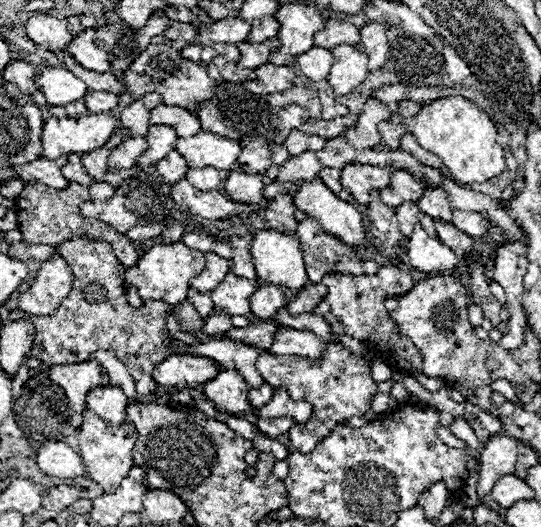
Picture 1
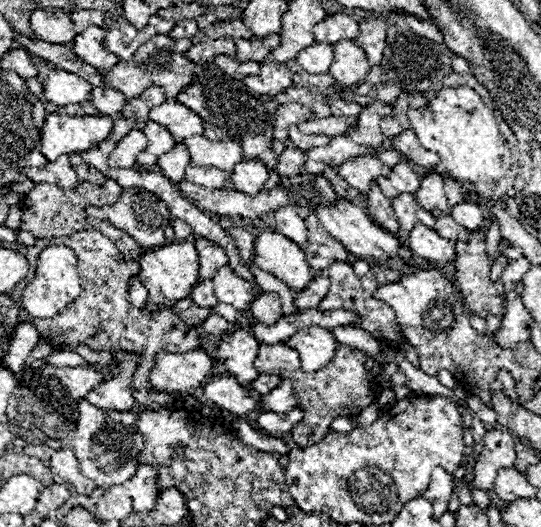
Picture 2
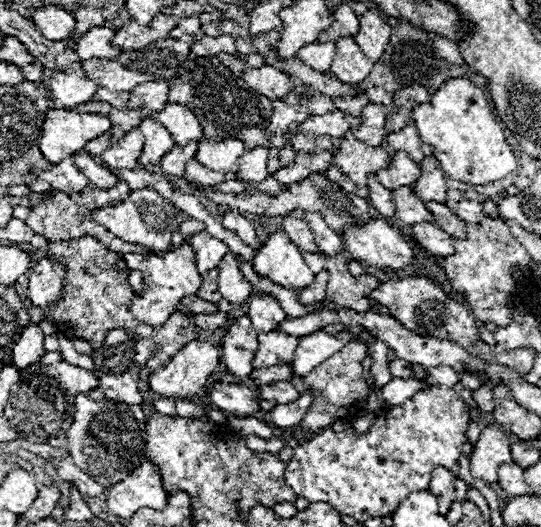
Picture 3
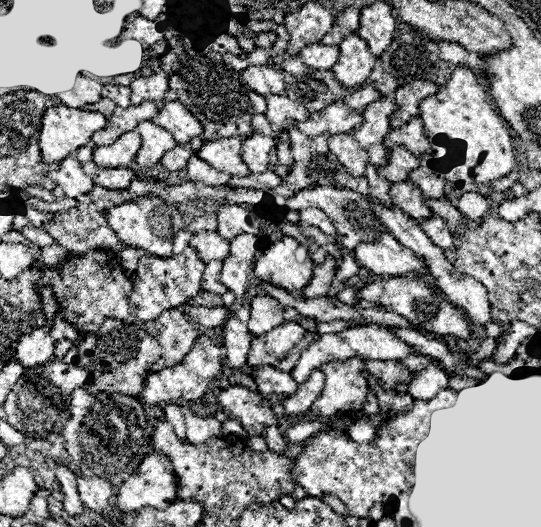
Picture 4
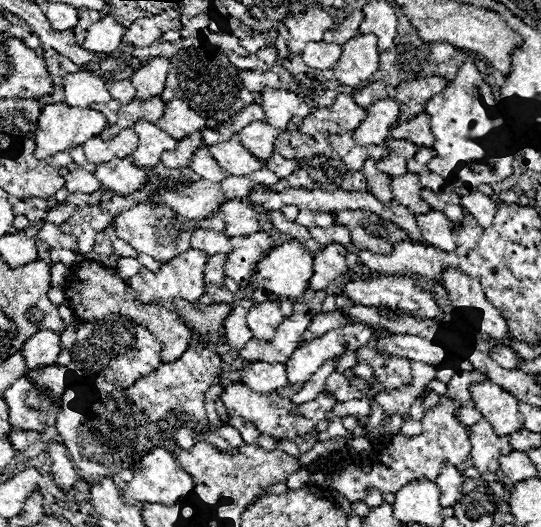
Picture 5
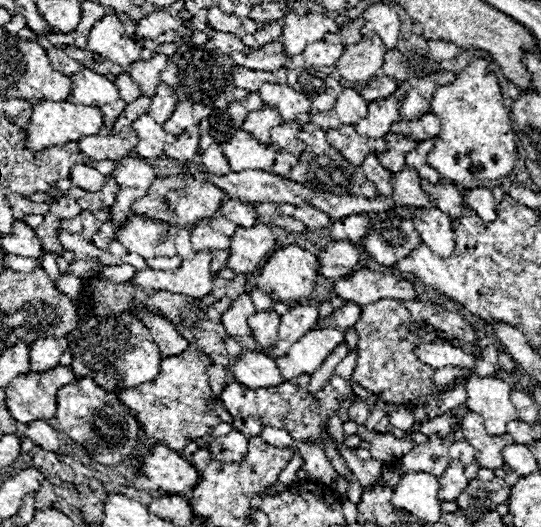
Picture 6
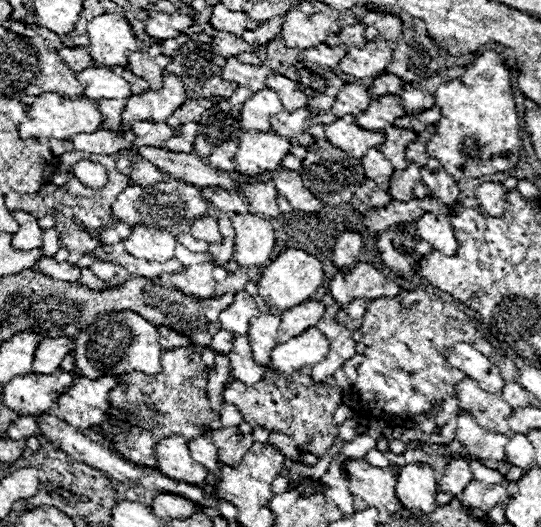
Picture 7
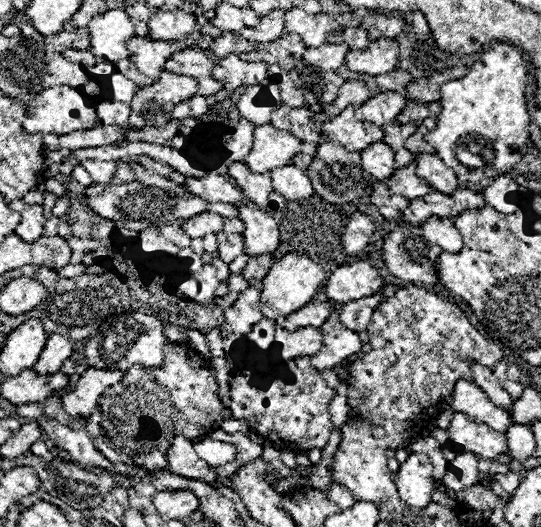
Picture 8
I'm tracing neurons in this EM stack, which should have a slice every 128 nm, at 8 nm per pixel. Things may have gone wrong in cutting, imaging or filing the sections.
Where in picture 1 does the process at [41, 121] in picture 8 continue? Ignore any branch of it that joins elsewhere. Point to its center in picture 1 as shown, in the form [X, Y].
[76, 136]

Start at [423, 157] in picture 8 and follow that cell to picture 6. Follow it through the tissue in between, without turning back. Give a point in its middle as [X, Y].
[445, 196]

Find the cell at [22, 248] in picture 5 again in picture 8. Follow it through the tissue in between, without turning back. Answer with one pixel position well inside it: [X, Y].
[33, 219]

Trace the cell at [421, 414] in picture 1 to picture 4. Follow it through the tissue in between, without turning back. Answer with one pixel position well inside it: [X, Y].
[407, 451]

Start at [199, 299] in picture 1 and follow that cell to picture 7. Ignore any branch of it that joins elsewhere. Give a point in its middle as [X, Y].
[223, 252]

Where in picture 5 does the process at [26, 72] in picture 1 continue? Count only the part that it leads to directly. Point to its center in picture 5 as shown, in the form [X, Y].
[19, 29]

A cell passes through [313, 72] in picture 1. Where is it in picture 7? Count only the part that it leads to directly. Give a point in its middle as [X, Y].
[324, 56]

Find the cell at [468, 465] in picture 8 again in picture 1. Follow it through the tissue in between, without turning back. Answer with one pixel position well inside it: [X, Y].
[434, 501]

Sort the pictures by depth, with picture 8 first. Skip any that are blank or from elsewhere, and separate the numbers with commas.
8, 7, 6, 5, 4, 3, 2, 1

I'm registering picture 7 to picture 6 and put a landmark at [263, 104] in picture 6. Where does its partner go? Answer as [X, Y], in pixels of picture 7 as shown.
[263, 104]

